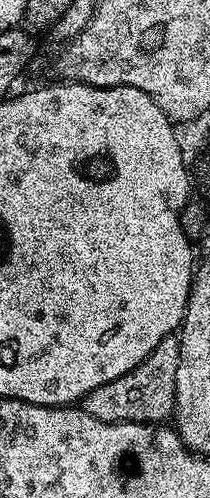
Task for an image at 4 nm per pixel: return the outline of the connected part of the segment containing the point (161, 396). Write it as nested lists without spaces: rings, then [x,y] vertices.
[[[177,334],[164,337],[156,349],[143,363],[136,365],[124,377],[116,377],[116,381],[108,381],[108,385],[100,385],[81,400],[82,410],[87,411],[96,421],[105,423],[153,423],[162,425],[166,419],[175,414],[176,369],[180,365],[180,339]]]

